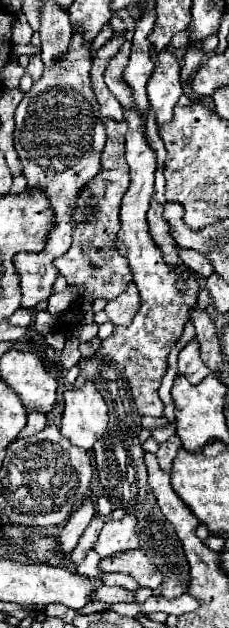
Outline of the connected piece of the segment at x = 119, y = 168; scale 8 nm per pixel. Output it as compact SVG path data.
M104 119L108 139L102 151L102 171L76 195L76 207L72 209L74 219L74 231L72 231L72 247L58 259L54 259L54 267L60 271L60 275L66 277L68 289L74 297L78 297L76 303L72 303L60 317L58 317L58 329L60 331L74 331L76 325L80 325L82 317L82 303L86 299L114 299L122 291L126 291L130 279L130 267L126 267L126 259L116 249L116 233L120 227L118 211L122 203L122 195L128 191L130 175L128 165L124 159L124 135L126 135L126 121L112 121Z

